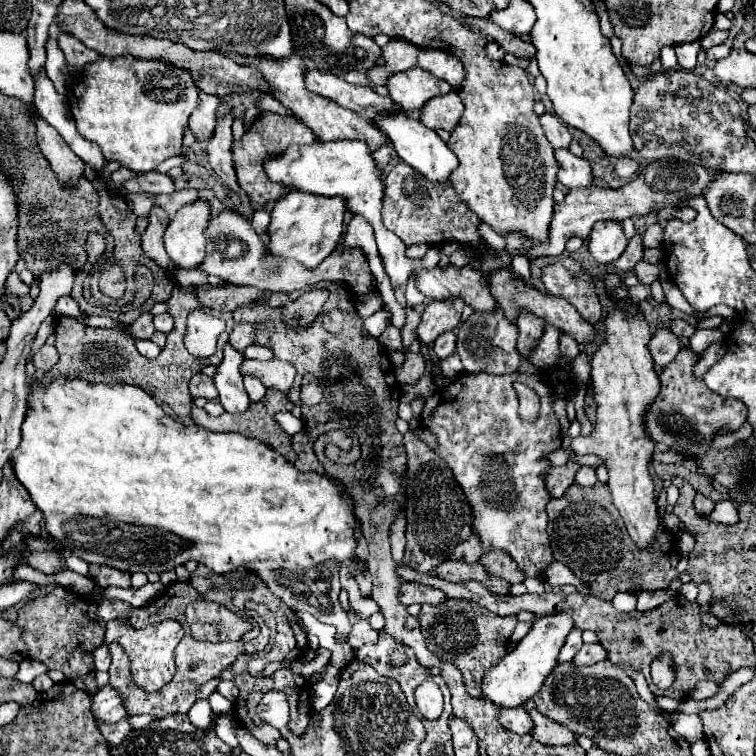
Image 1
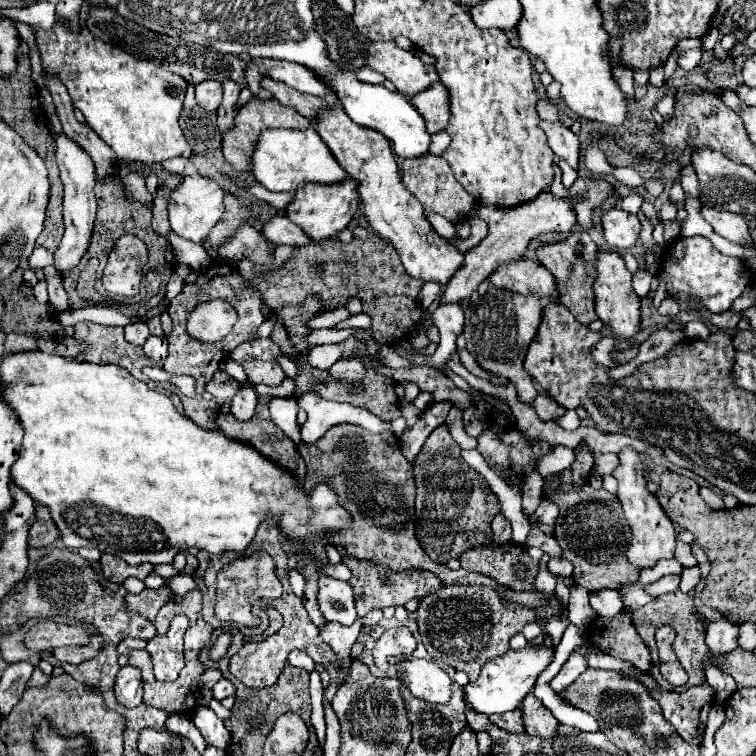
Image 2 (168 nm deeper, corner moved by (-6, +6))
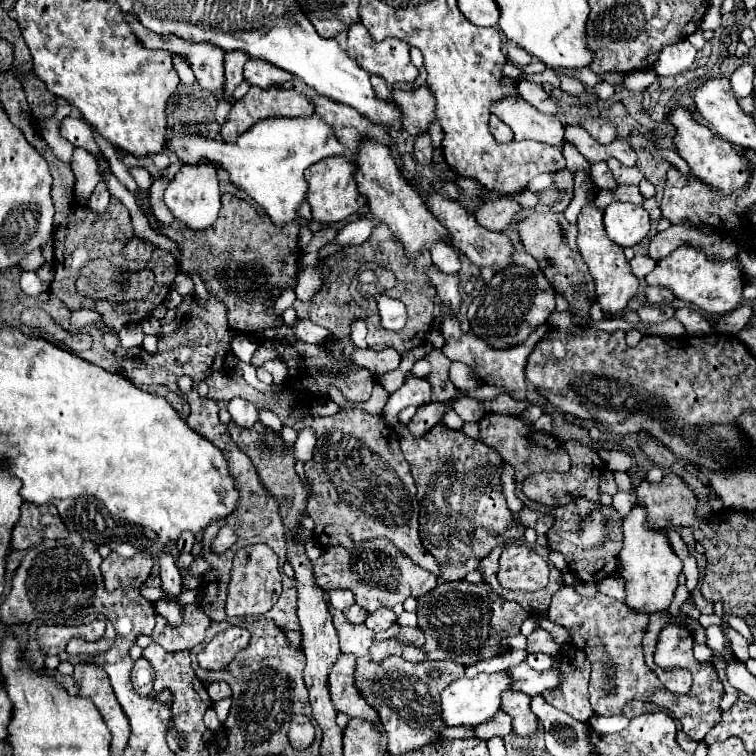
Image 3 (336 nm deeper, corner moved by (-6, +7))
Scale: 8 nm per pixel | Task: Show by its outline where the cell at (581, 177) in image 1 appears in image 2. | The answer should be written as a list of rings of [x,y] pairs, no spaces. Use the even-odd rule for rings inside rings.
[[[539,122],[539,128],[545,132],[549,140],[549,148],[559,156],[565,158],[571,168],[577,170],[579,162],[579,140],[577,136],[563,124],[563,122]]]

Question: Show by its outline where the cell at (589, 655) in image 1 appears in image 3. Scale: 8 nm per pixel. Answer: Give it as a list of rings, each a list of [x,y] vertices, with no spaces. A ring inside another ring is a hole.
[[[521,661],[517,667],[509,669],[511,677],[513,677],[513,689],[527,693],[531,697],[543,695],[545,691],[549,691],[551,687],[557,687],[561,683],[561,673],[555,669],[549,671],[535,671],[527,665],[527,661]]]

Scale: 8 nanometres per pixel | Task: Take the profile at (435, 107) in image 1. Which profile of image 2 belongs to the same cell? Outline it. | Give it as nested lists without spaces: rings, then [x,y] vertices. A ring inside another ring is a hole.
[[[441,82],[431,84],[409,102],[415,106],[415,110],[419,110],[423,120],[427,120],[427,132],[435,134],[447,126],[449,98],[447,98],[447,88]]]

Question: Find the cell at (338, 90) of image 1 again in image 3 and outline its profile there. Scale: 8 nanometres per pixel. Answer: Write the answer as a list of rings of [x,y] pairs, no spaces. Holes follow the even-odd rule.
[[[249,59],[245,63],[245,81],[251,85],[257,85],[261,89],[267,89],[271,85],[283,85],[287,81],[293,81],[295,75],[267,63],[261,59]]]

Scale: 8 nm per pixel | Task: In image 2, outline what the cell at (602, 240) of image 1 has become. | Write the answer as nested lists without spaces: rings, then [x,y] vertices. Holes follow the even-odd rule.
[[[611,208],[603,214],[601,222],[603,222],[605,240],[607,240],[609,248],[613,248],[617,252],[631,248],[639,238],[641,222],[639,222],[637,214],[625,212],[621,208]]]

